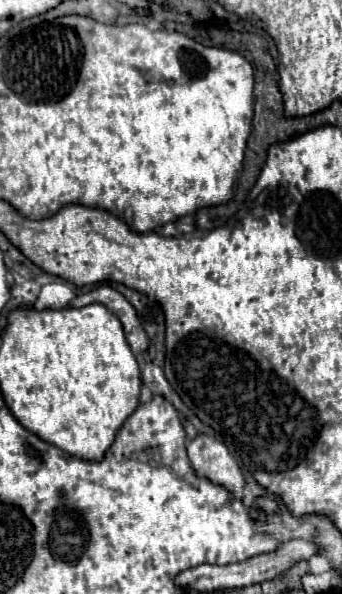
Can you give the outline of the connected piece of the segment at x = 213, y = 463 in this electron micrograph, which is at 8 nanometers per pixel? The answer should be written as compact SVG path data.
M201 434L187 444L187 452L197 476L207 478L217 486L223 486L233 494L233 498L243 496L245 480L240 463L221 442Z

